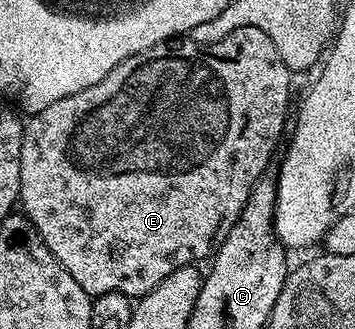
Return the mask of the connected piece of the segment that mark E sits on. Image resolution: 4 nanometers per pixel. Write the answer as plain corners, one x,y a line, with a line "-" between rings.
234,29
228,35
224,35
222,41
203,45
191,41
180,42
175,45
171,42
160,43
156,47
148,47
126,57
126,61
122,61
113,71
106,73
106,77
102,77
98,85
90,85
90,89
82,89
82,93
62,97
62,101
54,101
54,105
46,105
46,109
35,112
29,118
32,120
24,123
19,206
24,206
23,214
36,227
46,249
54,253
54,257
64,266
66,273
70,273
70,277
74,277
74,281
78,281
78,285
82,285
82,289
86,289
86,293
93,297
106,293
139,297
150,293
150,289
154,289
154,285
170,277
174,269
199,264
199,259
207,260
213,254
214,244
224,243
226,233
234,229
250,197
250,189
254,189
256,182
266,174
267,167
264,166
271,161
272,150
275,149
284,129
294,73
286,65
286,61
282,61
278,49
274,49
274,41
270,41
270,37
262,33
262,29

